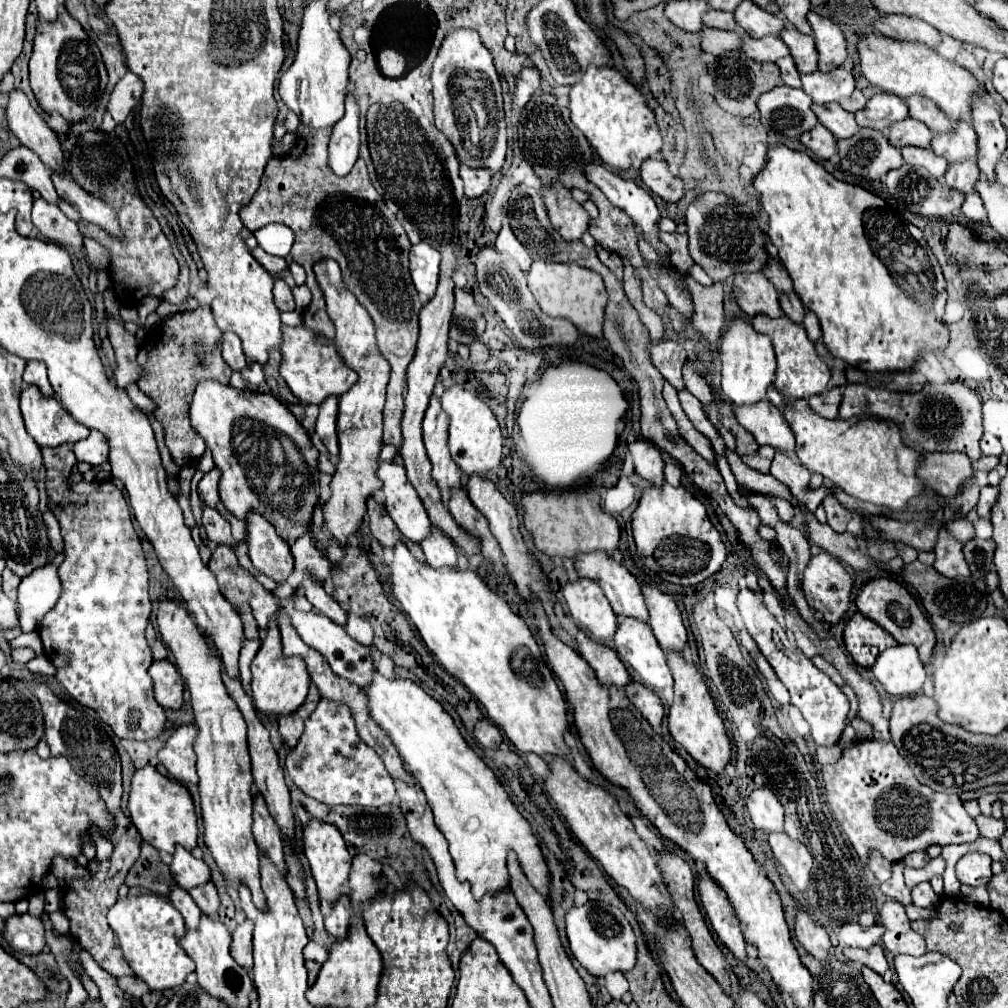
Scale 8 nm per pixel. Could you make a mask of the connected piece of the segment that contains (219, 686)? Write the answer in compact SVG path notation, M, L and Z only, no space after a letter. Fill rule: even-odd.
M166 595L158 603L158 627L164 643L172 649L176 665L186 679L192 695L192 709L196 715L196 727L200 735L196 739L198 755L198 777L200 777L200 805L204 821L204 843L210 849L224 881L228 887L238 889L246 885L252 893L254 903L264 909L264 893L260 887L260 849L252 837L252 773L250 757L246 745L246 723L238 713L238 707L226 693L224 681L220 677L220 657L218 651L210 649L204 641L204 633L190 619L190 615Z

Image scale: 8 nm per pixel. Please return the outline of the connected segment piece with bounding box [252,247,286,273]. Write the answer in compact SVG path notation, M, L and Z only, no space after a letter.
M262 247L252 249L252 255L254 255L254 259L256 259L268 273L280 273L282 269L286 269L286 261L284 261L282 257L272 257L272 255L268 255Z

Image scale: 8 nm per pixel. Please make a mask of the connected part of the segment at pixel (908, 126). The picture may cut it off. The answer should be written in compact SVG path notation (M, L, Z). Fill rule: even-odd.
M908 117L906 121L900 121L890 127L888 139L896 149L902 149L906 145L928 149L930 141L932 141L932 131L924 123Z

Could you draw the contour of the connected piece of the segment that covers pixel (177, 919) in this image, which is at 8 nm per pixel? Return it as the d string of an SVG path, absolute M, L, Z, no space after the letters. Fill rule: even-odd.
M154 893L118 899L108 911L108 925L120 941L126 963L132 967L136 977L148 983L152 991L178 987L194 971L192 959L178 943L186 935L184 919L168 899Z

